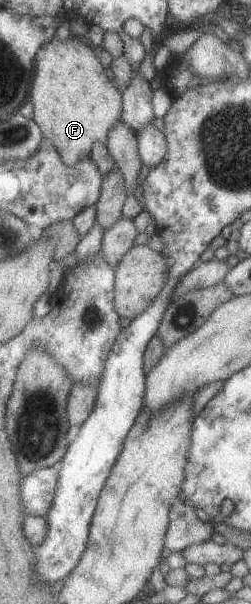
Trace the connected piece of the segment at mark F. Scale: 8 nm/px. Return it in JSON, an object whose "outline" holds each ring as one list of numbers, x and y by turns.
{"outline":[[69,36,65,41,53,37,53,41,45,44,41,57,37,57,37,81,33,80,33,97,31,103,35,107,33,119,43,130,45,140,52,142,59,150,64,164,68,166,77,165,85,157,91,157,91,149,96,143,106,145,109,132,119,121,123,113,123,95,115,82,109,80,105,67,82,38]]}

